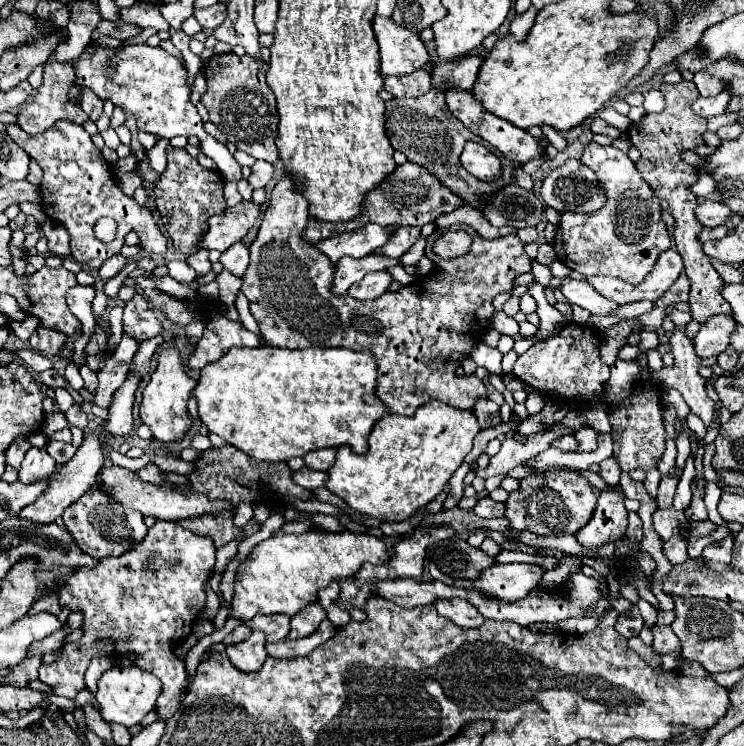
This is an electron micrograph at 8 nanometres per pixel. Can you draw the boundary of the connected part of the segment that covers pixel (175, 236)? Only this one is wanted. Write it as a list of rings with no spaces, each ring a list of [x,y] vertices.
[[[168,145],[168,167],[160,175],[160,181],[154,187],[156,205],[164,219],[164,229],[172,239],[174,247],[184,255],[194,255],[200,251],[200,235],[208,231],[208,219],[226,209],[224,199],[224,179],[218,171],[204,169],[194,157],[186,153],[186,149]]]

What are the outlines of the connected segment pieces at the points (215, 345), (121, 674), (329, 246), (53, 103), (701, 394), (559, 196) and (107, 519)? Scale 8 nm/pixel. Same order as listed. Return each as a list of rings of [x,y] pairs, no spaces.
[[[214,317],[206,323],[204,335],[190,357],[192,369],[202,369],[206,363],[218,361],[230,347],[260,347],[260,335],[248,331],[240,321],[228,317]]]
[[[136,665],[112,667],[98,681],[96,699],[100,703],[100,715],[108,723],[120,723],[124,727],[132,727],[136,723],[140,723],[140,719],[156,707],[160,689],[162,689],[162,683],[154,675],[150,675],[148,671],[144,671]]]
[[[364,223],[364,227],[358,227],[356,231],[344,231],[336,237],[328,237],[316,247],[326,253],[334,263],[338,263],[342,257],[364,257],[380,249],[392,231],[398,227],[380,227],[378,223]]]
[[[44,63],[44,83],[36,91],[36,95],[18,111],[18,125],[26,133],[36,135],[36,133],[50,129],[60,119],[68,119],[68,121],[78,123],[78,125],[86,123],[88,115],[82,111],[80,105],[76,105],[76,103],[72,103],[72,99],[68,99],[68,91],[70,91],[74,81],[76,81],[76,73],[72,67],[68,67],[64,63]]]
[[[680,327],[680,329],[676,329],[674,331],[674,335],[670,337],[670,347],[672,347],[672,353],[674,353],[674,365],[672,367],[662,367],[660,371],[654,371],[652,373],[652,385],[656,385],[660,391],[664,391],[664,389],[670,389],[670,387],[674,387],[674,389],[678,389],[682,395],[684,395],[684,399],[686,399],[686,403],[690,405],[690,409],[692,409],[692,413],[696,413],[702,421],[704,421],[704,425],[706,425],[706,429],[714,429],[714,427],[718,427],[720,425],[720,415],[718,415],[718,411],[716,411],[716,407],[714,407],[714,401],[708,397],[708,393],[706,393],[706,381],[700,377],[700,373],[698,373],[698,369],[702,367],[702,359],[698,359],[696,355],[694,355],[694,345],[692,345],[692,339],[688,337],[688,333],[686,333],[686,327]]]
[[[568,159],[562,167],[550,171],[540,191],[544,203],[558,211],[592,213],[608,201],[596,173],[580,159]]]
[[[90,489],[88,493],[84,493],[64,511],[62,519],[76,539],[78,547],[96,559],[124,555],[124,551],[136,547],[136,543],[142,543],[144,535],[148,533],[148,527],[144,525],[144,519],[138,511],[126,509],[124,505],[112,501],[112,497],[102,489]]]

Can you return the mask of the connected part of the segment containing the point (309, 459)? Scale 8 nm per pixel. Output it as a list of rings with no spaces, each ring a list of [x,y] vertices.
[[[316,449],[316,451],[310,451],[304,455],[304,461],[306,461],[306,467],[312,467],[312,469],[318,469],[318,471],[328,471],[328,467],[332,467],[336,459],[336,449]]]

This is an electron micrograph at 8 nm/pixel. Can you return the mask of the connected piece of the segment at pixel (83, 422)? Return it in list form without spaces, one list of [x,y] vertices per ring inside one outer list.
[[[74,403],[74,405],[66,411],[66,419],[68,419],[70,425],[76,425],[76,427],[80,427],[80,429],[84,429],[84,427],[88,425],[88,417],[86,417],[86,413],[80,409],[78,403]]]

